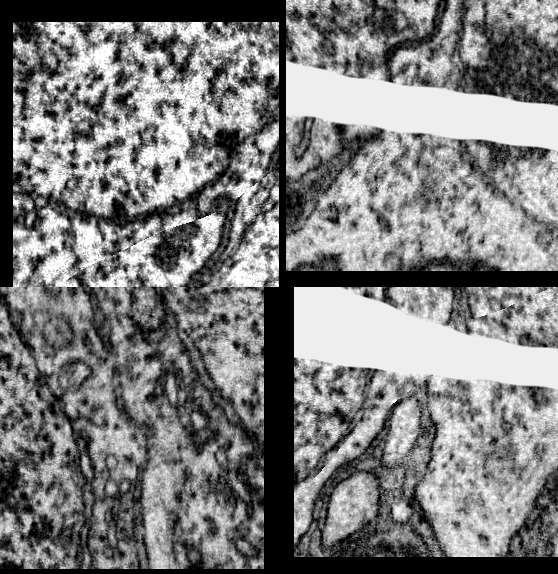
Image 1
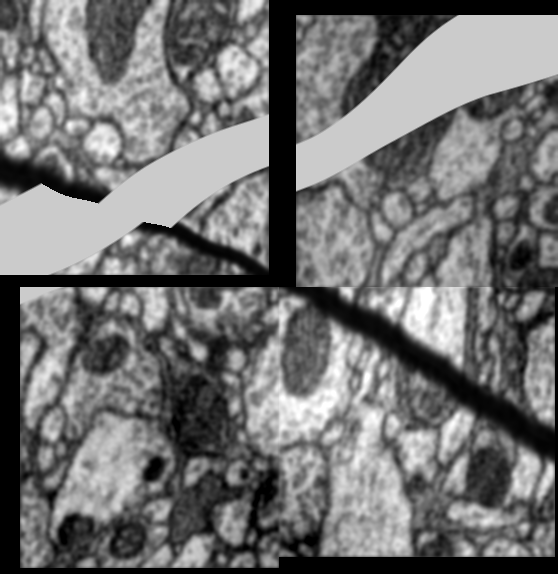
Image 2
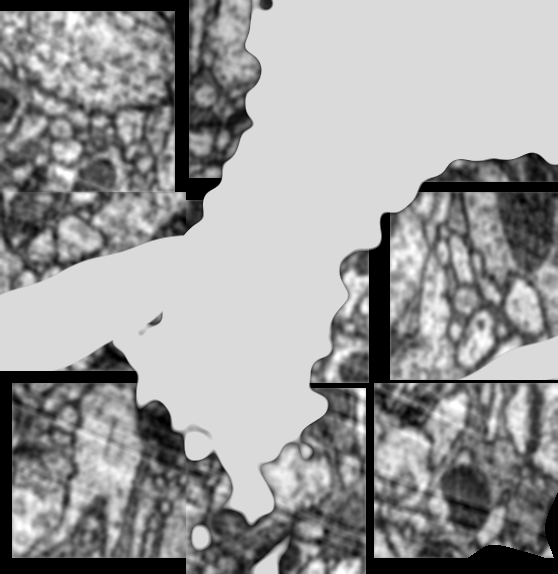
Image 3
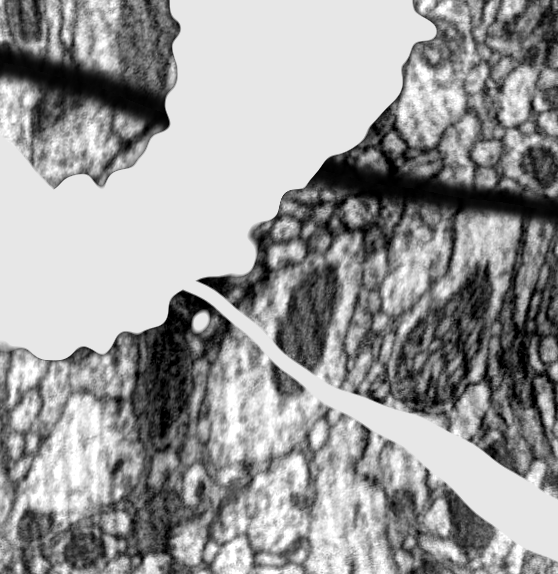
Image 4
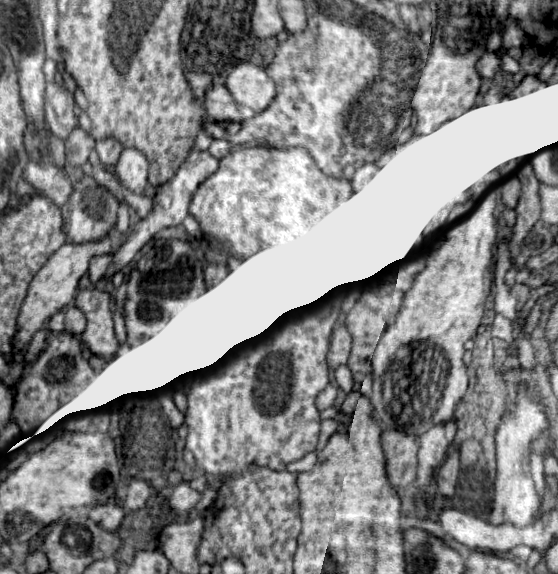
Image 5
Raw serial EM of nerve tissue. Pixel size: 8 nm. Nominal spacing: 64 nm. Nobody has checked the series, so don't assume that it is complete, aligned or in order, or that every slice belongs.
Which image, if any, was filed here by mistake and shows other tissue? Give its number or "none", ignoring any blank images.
1

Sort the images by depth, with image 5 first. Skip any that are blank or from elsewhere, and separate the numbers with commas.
5, 2, 4, 3

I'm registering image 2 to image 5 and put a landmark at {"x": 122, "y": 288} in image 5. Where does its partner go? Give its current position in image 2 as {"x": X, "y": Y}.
{"x": 147, "y": 265}

